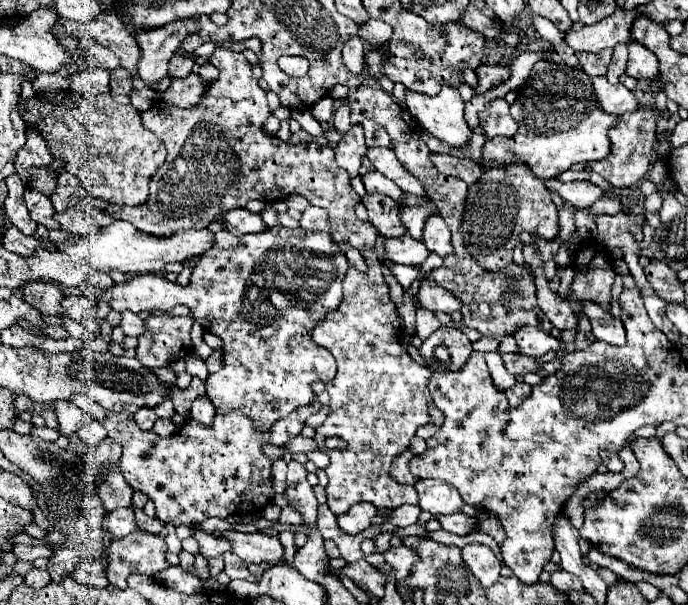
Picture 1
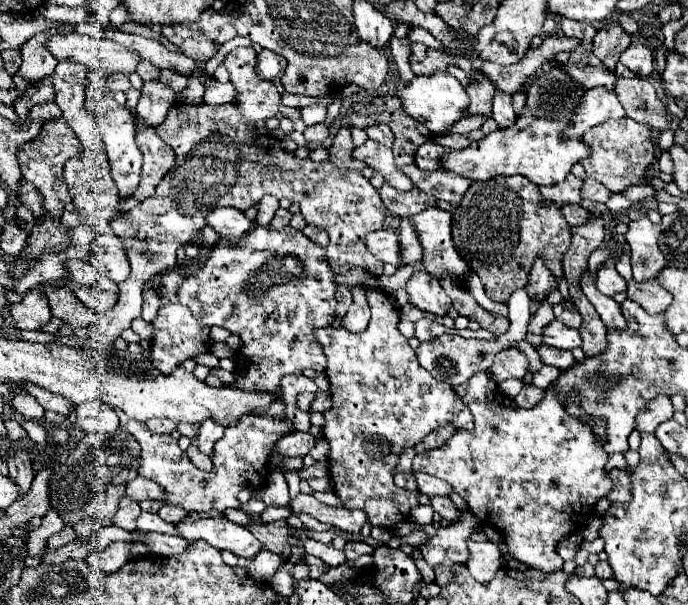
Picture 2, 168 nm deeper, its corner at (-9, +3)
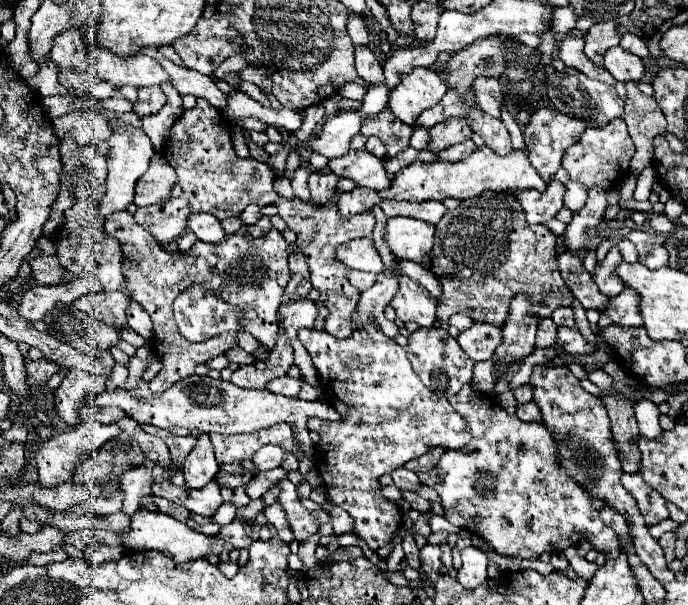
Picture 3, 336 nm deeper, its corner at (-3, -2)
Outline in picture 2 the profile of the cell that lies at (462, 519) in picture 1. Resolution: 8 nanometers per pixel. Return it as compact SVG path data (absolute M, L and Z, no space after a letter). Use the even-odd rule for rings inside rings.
M432 497L430 499L430 505L432 505L432 509L436 511L436 513L440 513L444 519L450 519L450 521L454 521L456 519L456 515L458 515L458 509L454 507L454 503L448 499L448 497Z

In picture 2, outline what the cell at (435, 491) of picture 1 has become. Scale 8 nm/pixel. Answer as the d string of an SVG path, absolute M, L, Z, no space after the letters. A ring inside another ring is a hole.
M414 473L414 479L418 483L418 491L428 495L428 497L434 497L434 495L446 495L448 497L448 493L452 491L452 487L448 483L442 483L442 479L426 475L426 473Z

